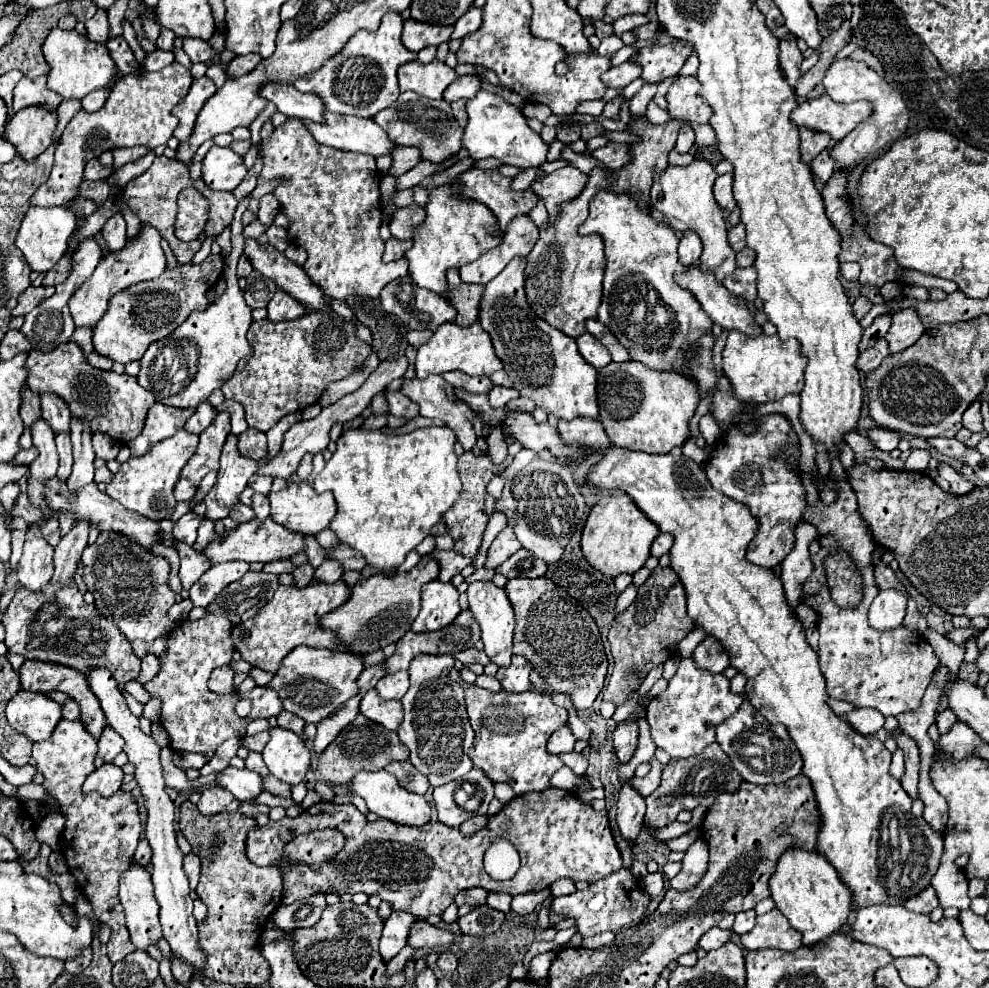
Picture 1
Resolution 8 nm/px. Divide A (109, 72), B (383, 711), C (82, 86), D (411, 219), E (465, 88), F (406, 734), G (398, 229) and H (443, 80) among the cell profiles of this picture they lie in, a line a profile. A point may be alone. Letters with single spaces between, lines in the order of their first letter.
A C
B
D G
E
F
H

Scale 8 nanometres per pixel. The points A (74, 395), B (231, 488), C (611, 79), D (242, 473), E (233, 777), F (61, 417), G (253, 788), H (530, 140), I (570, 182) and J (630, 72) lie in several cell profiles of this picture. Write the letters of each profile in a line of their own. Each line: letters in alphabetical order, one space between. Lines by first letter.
A
B D
C J
E G
F
H
I

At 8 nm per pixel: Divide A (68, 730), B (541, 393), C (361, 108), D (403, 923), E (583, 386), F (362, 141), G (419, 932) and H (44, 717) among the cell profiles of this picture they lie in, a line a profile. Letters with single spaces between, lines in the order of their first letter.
A
B E
C
D
F
G
H

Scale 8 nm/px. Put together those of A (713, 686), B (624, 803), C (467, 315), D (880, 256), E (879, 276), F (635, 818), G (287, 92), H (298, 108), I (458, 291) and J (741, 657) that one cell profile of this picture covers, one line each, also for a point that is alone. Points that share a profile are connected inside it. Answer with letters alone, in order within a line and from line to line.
A
B F
C I
D E
G H
J

